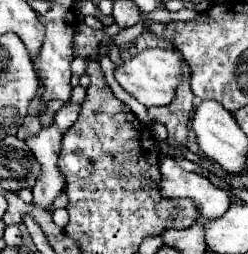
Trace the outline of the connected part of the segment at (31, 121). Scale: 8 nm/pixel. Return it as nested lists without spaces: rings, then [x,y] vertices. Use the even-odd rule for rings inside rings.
[[[28,113],[28,115],[26,115],[26,119],[24,119],[24,125],[22,125],[22,127],[20,127],[20,131],[16,133],[16,137],[24,140],[28,135],[36,135],[40,129],[42,129],[42,125],[40,125],[38,117],[36,117],[36,115],[32,115],[32,113]]]

